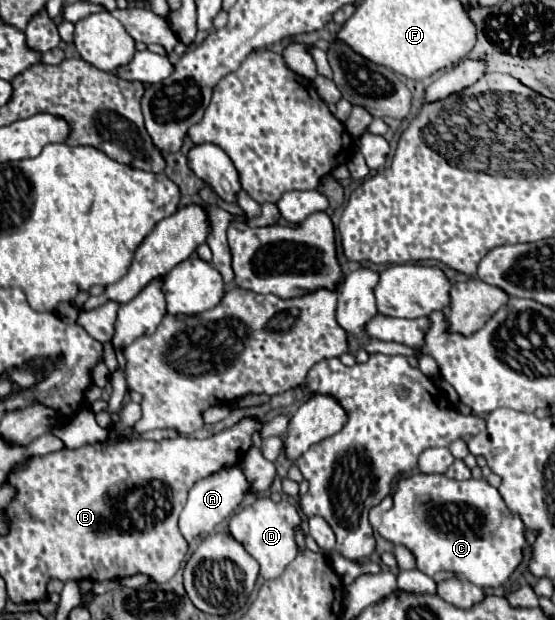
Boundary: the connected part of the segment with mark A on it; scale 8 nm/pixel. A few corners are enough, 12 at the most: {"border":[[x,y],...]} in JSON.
{"border":[[243,463],[197,481],[179,517],[187,541],[211,531],[251,491]]}

